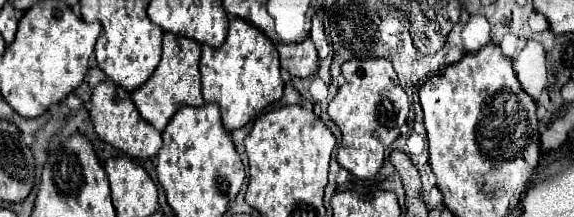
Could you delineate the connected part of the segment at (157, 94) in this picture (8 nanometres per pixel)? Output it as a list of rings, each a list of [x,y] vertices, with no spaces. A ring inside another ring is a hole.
[[[164,33],[164,45],[162,45],[162,61],[156,67],[154,75],[136,91],[132,91],[132,101],[136,109],[140,111],[142,119],[146,119],[150,125],[154,125],[158,131],[166,127],[166,123],[172,119],[172,115],[182,105],[202,107],[204,99],[200,93],[200,45],[194,39],[186,39],[180,35]]]

